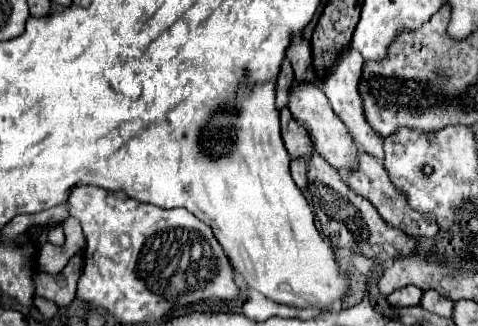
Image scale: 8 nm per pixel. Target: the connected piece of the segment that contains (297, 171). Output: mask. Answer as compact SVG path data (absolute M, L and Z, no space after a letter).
M292 159L292 163L290 163L290 171L292 171L292 177L294 177L296 185L298 185L300 189L304 189L304 185L306 185L306 161Z

